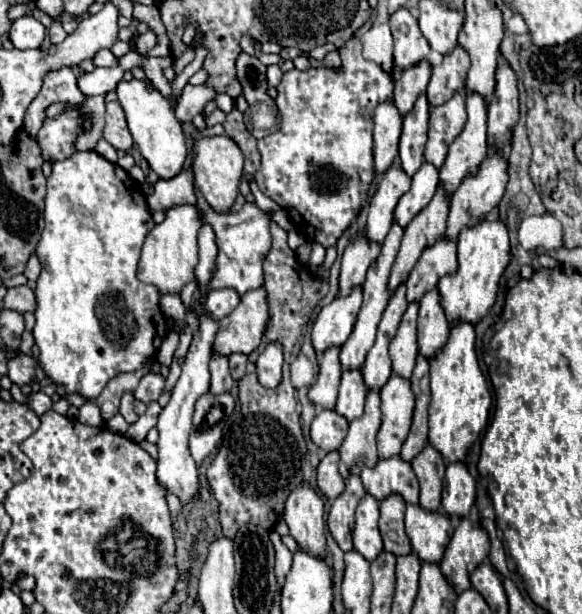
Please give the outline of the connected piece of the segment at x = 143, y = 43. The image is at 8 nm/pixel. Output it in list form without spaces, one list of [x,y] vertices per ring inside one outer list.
[[[147,30],[145,34],[141,34],[137,38],[137,52],[141,54],[141,58],[147,58],[147,52],[155,46],[155,34],[151,30]]]

